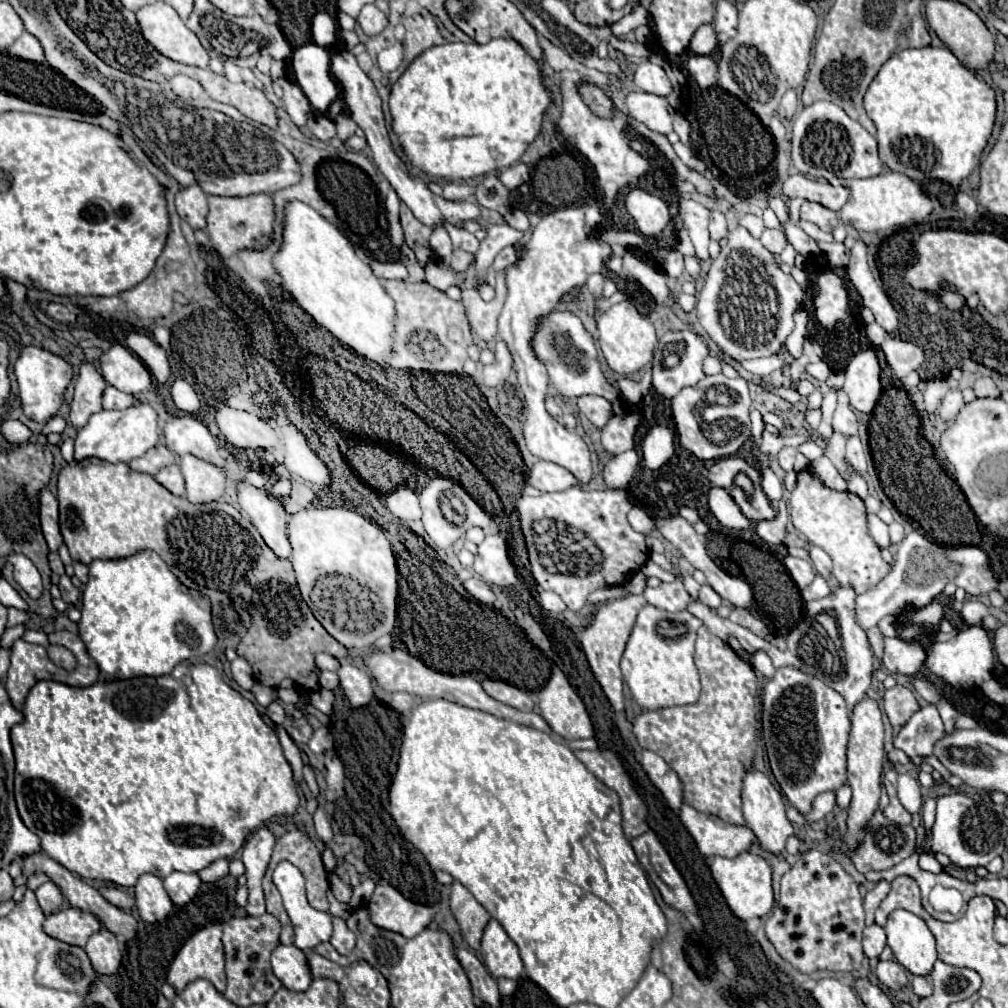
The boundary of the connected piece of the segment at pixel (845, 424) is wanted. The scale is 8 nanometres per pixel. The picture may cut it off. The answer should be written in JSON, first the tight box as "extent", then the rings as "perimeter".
{"extent":[832,391,858,437],"perimeter":[[[844,391],[838,393],[838,407],[836,407],[834,417],[832,417],[832,429],[842,433],[844,437],[858,433],[858,421],[856,421],[856,415],[854,415]]]}

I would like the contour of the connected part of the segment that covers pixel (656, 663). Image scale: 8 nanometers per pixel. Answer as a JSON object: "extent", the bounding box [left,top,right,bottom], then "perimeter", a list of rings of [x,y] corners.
{"extent":[620,605,702,709],"perimeter":[[[644,605],[638,611],[636,627],[626,643],[620,667],[634,701],[642,709],[660,709],[698,701],[700,681],[694,665],[694,641],[700,625],[702,621],[688,611],[668,613],[654,605]]]}

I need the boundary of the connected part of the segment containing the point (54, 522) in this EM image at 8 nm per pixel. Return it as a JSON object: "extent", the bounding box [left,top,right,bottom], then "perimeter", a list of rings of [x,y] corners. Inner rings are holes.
{"extent":[40,489,62,551],"perimeter":[[[42,489],[40,493],[40,527],[46,537],[48,549],[58,551],[58,547],[62,545],[62,535],[58,527],[58,499],[48,489]]]}

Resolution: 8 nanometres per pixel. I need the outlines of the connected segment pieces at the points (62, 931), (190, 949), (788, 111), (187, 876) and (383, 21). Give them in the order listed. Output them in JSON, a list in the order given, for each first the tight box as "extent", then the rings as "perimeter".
[{"extent":[44,907,100,947],"perimeter":[[[66,907],[56,913],[50,913],[44,921],[44,931],[50,937],[78,947],[84,947],[88,937],[98,929],[100,921],[92,913],[76,907]]]},{"extent":[166,925,226,993],"perimeter":[[[208,925],[202,927],[198,933],[194,933],[184,947],[178,951],[178,955],[174,957],[170,969],[168,969],[168,977],[166,981],[174,987],[176,993],[180,993],[190,981],[198,981],[198,979],[206,979],[210,981],[220,993],[226,991],[226,975],[224,975],[224,949],[222,949],[222,925]]]},{"extent":[778,89,798,119],"perimeter":[[[790,89],[790,91],[782,97],[782,101],[780,101],[778,115],[780,115],[782,119],[792,119],[792,115],[796,113],[796,105],[798,105],[798,95],[796,95],[794,89]]]},{"extent":[164,873,200,905],"perimeter":[[[172,873],[164,879],[164,889],[172,903],[186,905],[200,887],[200,877],[196,873]]]},{"extent":[356,5,388,37],"perimeter":[[[364,5],[356,21],[364,31],[364,35],[370,35],[370,37],[378,35],[388,25],[388,17],[376,5]]]}]

